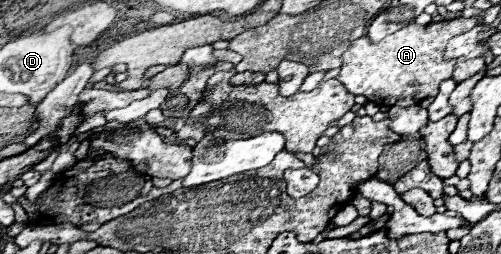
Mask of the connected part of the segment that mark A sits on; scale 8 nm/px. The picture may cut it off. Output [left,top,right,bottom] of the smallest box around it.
[338,16,476,106]

